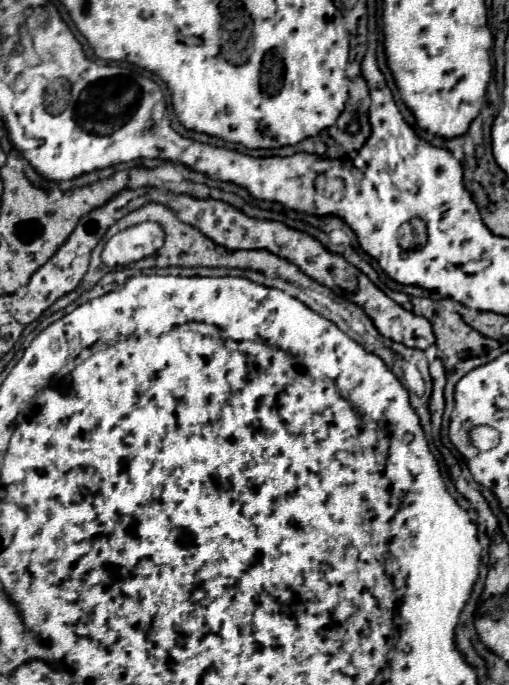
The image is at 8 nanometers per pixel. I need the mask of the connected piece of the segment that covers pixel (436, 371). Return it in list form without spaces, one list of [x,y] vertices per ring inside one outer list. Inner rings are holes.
[[[434,360],[434,364],[430,366],[430,376],[434,382],[434,396],[442,396],[444,392],[444,384],[446,384],[446,372],[440,360]]]

